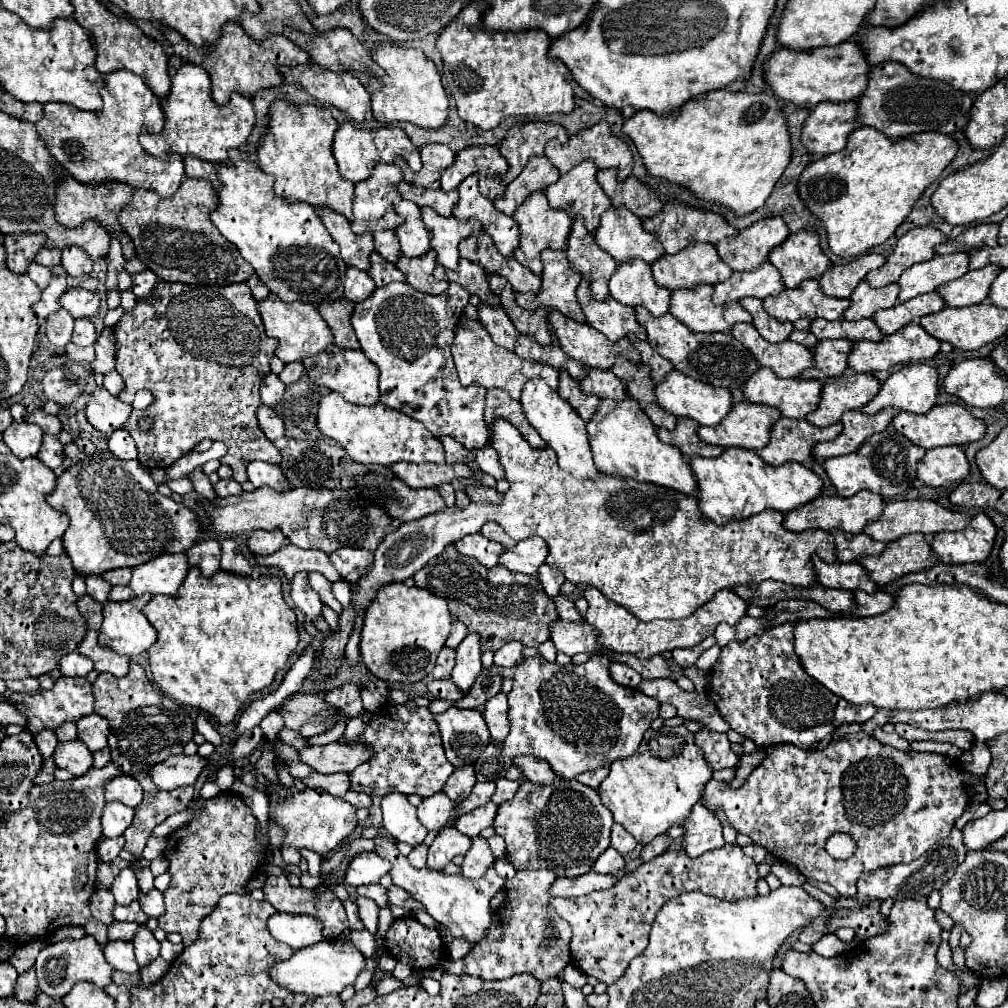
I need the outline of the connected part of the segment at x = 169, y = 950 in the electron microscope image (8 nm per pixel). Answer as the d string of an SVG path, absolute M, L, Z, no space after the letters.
M164 940L164 942L160 942L162 944L162 950L160 950L160 956L166 960L166 962L172 962L182 950L184 950L184 946L182 944L172 944L170 940Z

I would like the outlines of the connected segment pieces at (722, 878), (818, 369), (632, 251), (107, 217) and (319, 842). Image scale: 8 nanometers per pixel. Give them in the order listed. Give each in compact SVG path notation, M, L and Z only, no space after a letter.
M724 844L696 860L684 850L674 848L638 866L634 872L624 874L622 880L608 890L580 898L552 898L548 908L556 910L556 914L572 926L572 964L600 982L614 984L624 974L630 960L648 946L650 926L662 904L684 892L704 892L722 900L754 898L758 894L758 878L756 862L748 858L738 844Z
M824 340L812 350L816 364L800 374L800 378L826 380L842 376L848 368L848 354L852 352L854 342L850 340Z
M626 208L606 210L594 238L604 252L618 260L618 264L626 264L636 258L646 264L654 264L666 254L664 248L656 244L656 238L648 234L642 228L642 222Z
M64 172L64 180L60 182L60 186L56 188L56 204L54 204L54 210L56 210L56 220L68 228L76 228L80 226L82 222L86 220L96 220L100 226L106 228L106 232L110 236L116 236L122 244L122 254L124 254L124 260L130 260L134 258L134 244L130 242L130 236L126 236L124 230L120 230L120 224L118 224L118 216L120 212L130 204L130 198L132 198L132 188L128 184L112 184L110 188L104 186L88 186L88 184L80 184L76 182L68 172Z
M268 782L266 794L270 800L270 820L284 830L284 846L308 848L316 854L328 854L340 846L340 842L354 832L356 822L356 806L346 802L344 798L332 796L318 788L296 790L294 786L284 786L282 782Z

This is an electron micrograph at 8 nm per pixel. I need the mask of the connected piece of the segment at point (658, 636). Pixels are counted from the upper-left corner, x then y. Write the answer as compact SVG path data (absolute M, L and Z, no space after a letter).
M586 588L584 598L588 600L588 612L584 620L592 624L600 632L600 644L608 646L614 652L628 652L640 658L650 658L654 654L662 654L676 648L692 648L700 644L706 636L710 636L720 622L726 622L730 626L738 624L740 618L746 616L748 602L744 602L736 592L722 590L718 592L710 602L706 602L702 608L698 608L692 616L684 620L654 620L654 622L642 622L636 616L632 616L624 606L608 600L600 590Z

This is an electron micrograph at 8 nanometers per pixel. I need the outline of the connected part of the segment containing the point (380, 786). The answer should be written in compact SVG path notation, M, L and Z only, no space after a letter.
M408 700L402 706L384 704L378 714L370 720L364 734L358 736L358 742L366 742L374 748L374 756L360 764L352 774L352 790L386 796L390 792L402 794L418 794L418 796L434 796L440 792L454 772L454 766L446 760L442 738L434 714Z

